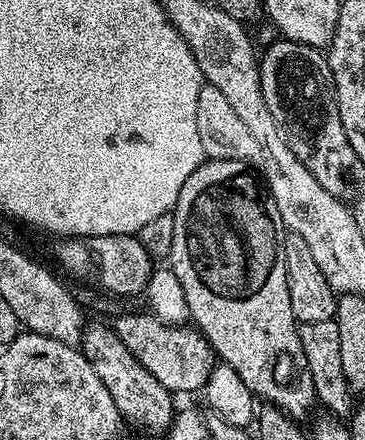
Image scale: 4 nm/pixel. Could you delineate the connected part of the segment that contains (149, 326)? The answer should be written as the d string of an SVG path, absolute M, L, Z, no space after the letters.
M152 313L145 314L123 314L111 324L113 332L120 341L127 346L127 350L139 359L141 365L155 378L159 379L160 384L174 394L180 392L199 392L207 383L209 375L215 366L215 354L209 341L204 335L194 327L182 324L166 324L155 317Z

